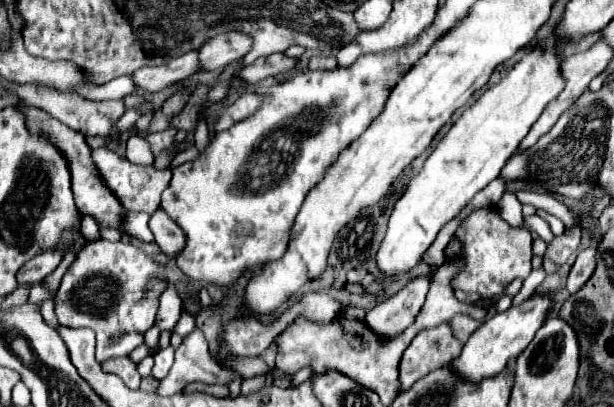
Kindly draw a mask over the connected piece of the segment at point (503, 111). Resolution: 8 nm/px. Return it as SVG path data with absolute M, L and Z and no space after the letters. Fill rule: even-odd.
M551 36L537 44L535 50L515 64L499 84L487 88L481 98L463 112L429 154L421 172L411 178L393 208L387 234L377 252L377 266L383 276L395 276L419 262L441 226L455 218L481 188L499 176L507 158L515 154L533 122L563 86L563 78L559 76L557 42L555 36Z

